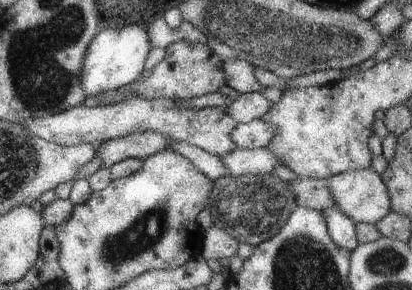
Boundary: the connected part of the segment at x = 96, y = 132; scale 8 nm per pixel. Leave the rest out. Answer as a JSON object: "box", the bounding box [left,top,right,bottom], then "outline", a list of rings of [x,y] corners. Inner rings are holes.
{"box":[20,95,237,157],"outline":[[[134,95],[128,97],[126,101],[118,101],[112,105],[94,108],[80,105],[46,117],[37,115],[22,121],[20,125],[21,129],[30,133],[32,137],[40,137],[40,140],[61,146],[78,143],[98,146],[112,138],[152,131],[172,140],[184,141],[220,157],[237,148],[236,143],[230,139],[230,131],[236,124],[236,121],[220,106],[188,109],[175,105],[172,99],[144,99],[140,95]]]}

